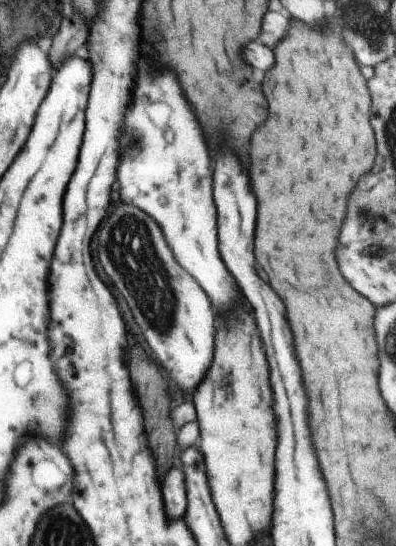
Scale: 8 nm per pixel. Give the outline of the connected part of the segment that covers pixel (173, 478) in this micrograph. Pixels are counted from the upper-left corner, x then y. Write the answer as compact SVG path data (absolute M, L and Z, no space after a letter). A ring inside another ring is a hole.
M175 464L163 480L163 498L165 498L165 510L169 518L181 518L185 514L185 508L187 508L185 476L179 464Z

